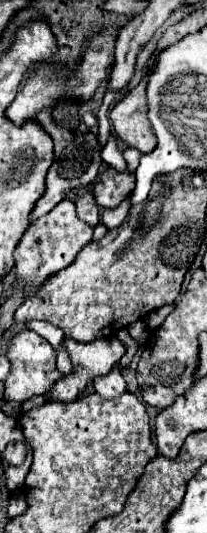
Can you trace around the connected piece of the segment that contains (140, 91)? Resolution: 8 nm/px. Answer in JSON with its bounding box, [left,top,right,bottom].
[111,75,157,153]

